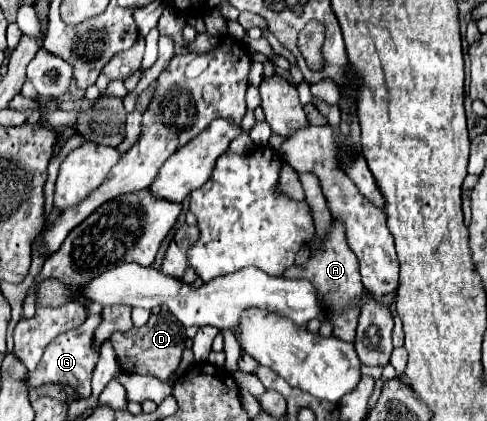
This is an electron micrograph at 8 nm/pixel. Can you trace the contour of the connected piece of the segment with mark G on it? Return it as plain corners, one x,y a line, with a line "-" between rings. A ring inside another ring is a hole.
89,315
81,327
61,333
57,339
53,339
37,369
27,373
27,387
35,389
43,385
69,385
81,399
87,399
91,395
91,375
99,359
99,355
93,351
93,329
99,323
99,315

